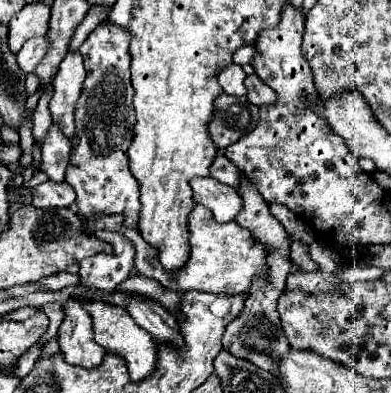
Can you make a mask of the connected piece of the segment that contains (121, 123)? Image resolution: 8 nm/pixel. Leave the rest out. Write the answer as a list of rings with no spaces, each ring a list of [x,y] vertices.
[[[106,20],[84,40],[80,54],[84,56],[86,80],[76,102],[76,132],[72,138],[70,164],[66,168],[66,182],[76,190],[76,208],[82,216],[94,218],[98,214],[124,214],[128,226],[136,226],[140,214],[140,184],[130,174],[128,148],[134,136],[134,88],[130,84],[128,44],[132,34]]]

